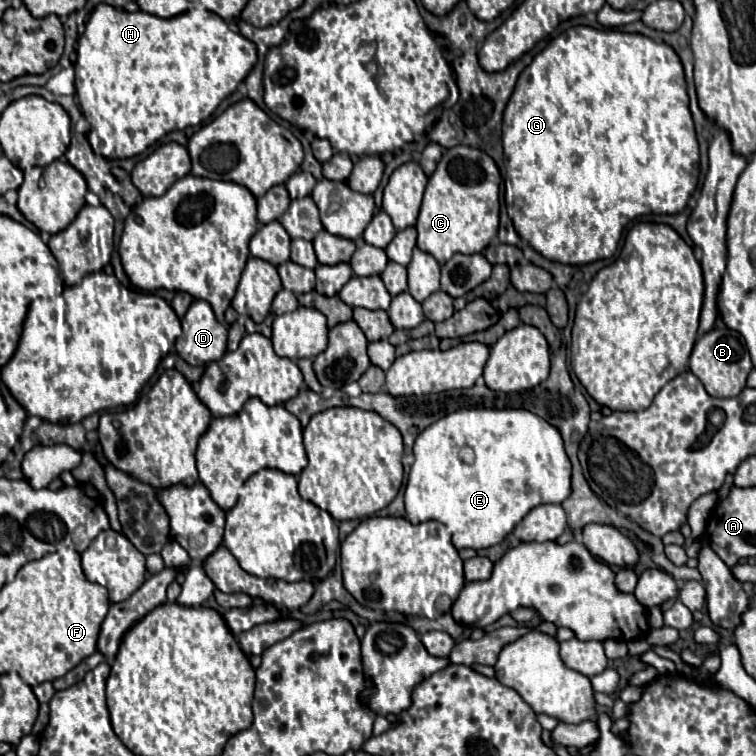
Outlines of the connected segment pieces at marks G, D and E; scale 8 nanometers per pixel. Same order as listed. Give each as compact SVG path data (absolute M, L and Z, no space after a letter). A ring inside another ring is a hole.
M587 25L569 27L559 37L549 41L549 45L535 55L531 65L527 65L515 85L515 91L507 103L503 114L501 142L505 155L506 174L504 176L504 201L507 213L511 218L517 233L529 241L529 245L541 253L543 257L569 263L569 265L585 265L597 259L611 257L617 249L621 231L625 225L647 213L681 213L697 187L699 177L699 145L695 137L693 119L689 113L689 97L687 83L683 73L683 63L679 55L667 43L657 43L641 33L623 33L615 29L595 29Z
M195 299L181 323L183 333L175 341L175 349L189 365L207 365L225 355L227 327L215 319L207 301Z
M459 409L453 411L419 433L413 445L415 463L411 465L405 487L405 517L411 523L423 523L429 519L441 521L453 533L453 545L457 549L491 547L539 503L563 503L571 495L571 461L565 453L563 437L557 427L549 425L543 417L527 409ZM463 447L475 451L475 461L467 465L461 461L459 451ZM525 485L531 485L533 493L523 493Z

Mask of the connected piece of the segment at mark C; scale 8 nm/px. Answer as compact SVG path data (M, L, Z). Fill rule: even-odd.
M455 145L451 149L445 149L435 173L429 177L423 195L419 219L415 225L417 247L425 253L431 253L439 263L449 261L449 257L453 257L455 253L483 253L499 229L499 183L501 175L495 161L481 149L467 145Z

